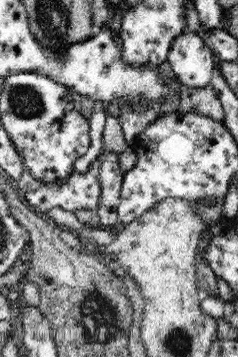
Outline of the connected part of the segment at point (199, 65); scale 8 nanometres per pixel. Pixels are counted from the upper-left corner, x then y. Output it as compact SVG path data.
M182 31L172 41L167 61L180 84L204 88L211 84L216 57L201 36Z

